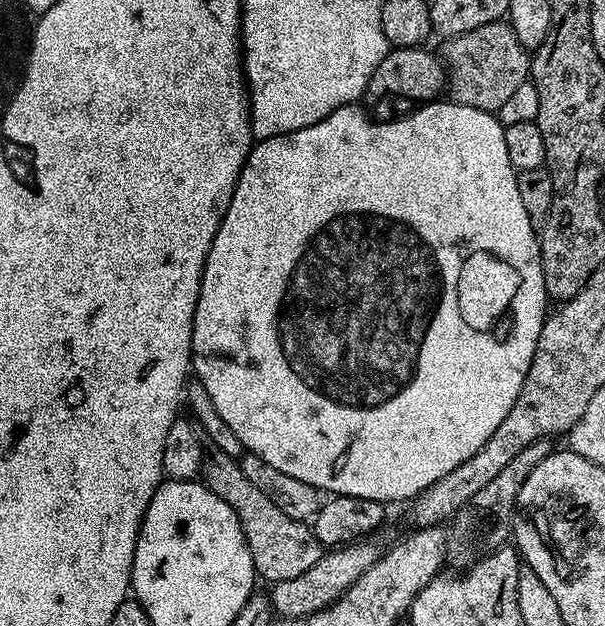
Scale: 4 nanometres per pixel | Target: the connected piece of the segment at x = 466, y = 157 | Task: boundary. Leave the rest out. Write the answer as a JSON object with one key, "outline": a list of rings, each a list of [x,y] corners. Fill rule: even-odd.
{"outline":[[[425,102],[420,105],[418,112],[405,116],[402,120],[389,120],[386,124],[372,124],[367,113],[357,104],[345,104],[336,108],[327,118],[315,122],[315,126],[307,126],[303,130],[295,130],[287,134],[279,134],[275,138],[257,140],[249,152],[247,162],[241,167],[241,173],[235,186],[235,194],[231,198],[231,206],[227,206],[227,214],[223,214],[223,222],[215,234],[215,242],[211,242],[211,250],[207,254],[207,262],[201,279],[201,297],[195,306],[193,318],[193,359],[192,371],[196,379],[211,394],[211,402],[215,402],[215,410],[219,410],[219,418],[239,434],[239,442],[242,449],[248,450],[252,455],[263,458],[275,470],[283,470],[283,474],[291,474],[291,478],[299,478],[299,482],[307,482],[315,486],[322,493],[336,494],[339,496],[358,496],[359,498],[371,498],[382,502],[389,500],[412,501],[424,488],[431,487],[439,478],[451,474],[455,466],[459,466],[471,454],[499,430],[499,422],[511,414],[511,406],[517,397],[517,391],[523,386],[527,378],[527,370],[535,358],[535,346],[539,342],[541,328],[545,324],[547,315],[547,297],[545,295],[545,283],[543,282],[543,270],[541,269],[541,245],[538,233],[531,218],[527,218],[527,210],[523,207],[523,201],[519,199],[519,186],[517,185],[517,173],[511,166],[511,158],[507,158],[507,142],[505,141],[505,125],[497,119],[492,112],[475,110],[475,106],[463,106],[446,102]],[[456,324],[521,324],[521,332],[525,336],[517,336],[520,340],[529,340],[529,348],[433,348],[433,344],[453,344],[451,339],[451,326]],[[423,380],[425,388],[429,388],[429,402],[423,404]]]}

